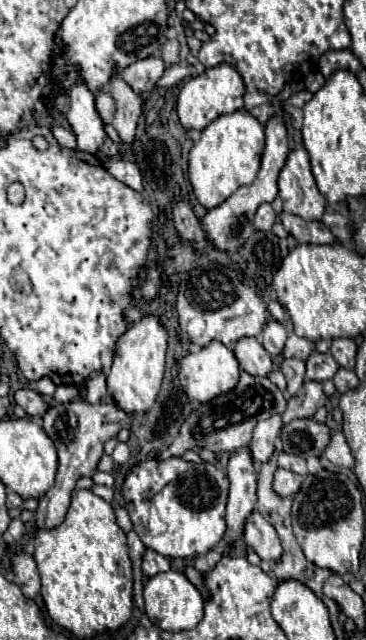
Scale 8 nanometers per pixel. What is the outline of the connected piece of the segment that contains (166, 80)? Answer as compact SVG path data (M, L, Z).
M173 65L165 70L164 75L156 83L155 89L160 87L171 87L187 76L195 76L195 68L192 65L179 66Z

